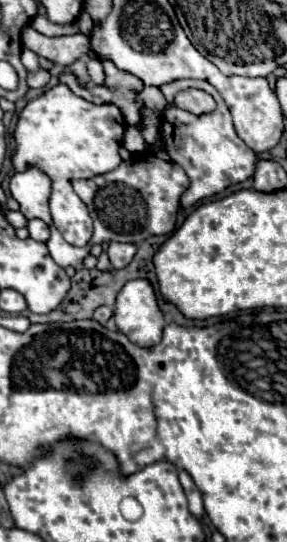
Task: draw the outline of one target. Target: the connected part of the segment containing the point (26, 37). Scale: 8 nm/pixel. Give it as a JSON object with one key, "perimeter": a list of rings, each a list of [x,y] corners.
{"perimeter":[[[25,25],[21,31],[21,39],[23,45],[31,51],[35,51],[37,55],[59,63],[59,65],[71,65],[73,61],[77,61],[79,57],[83,57],[83,53],[89,53],[91,43],[89,43],[89,35],[85,33],[75,33],[75,35],[61,35],[55,39],[47,39],[45,35],[37,33],[31,25]]]}

